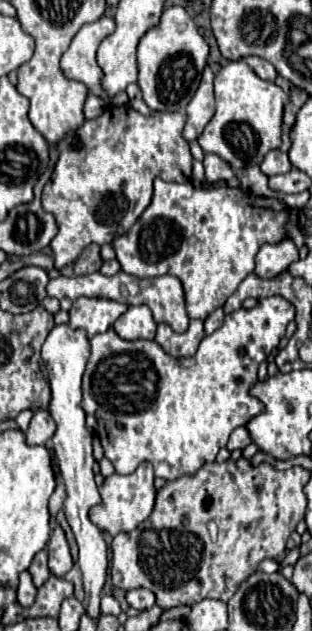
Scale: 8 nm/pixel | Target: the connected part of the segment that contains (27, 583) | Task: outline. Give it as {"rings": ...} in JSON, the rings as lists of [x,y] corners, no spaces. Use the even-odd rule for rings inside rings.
{"rings":[[[22,572],[20,584],[18,584],[18,602],[20,602],[20,606],[28,608],[28,606],[32,606],[34,598],[36,598],[36,586],[32,584],[30,572]]]}

